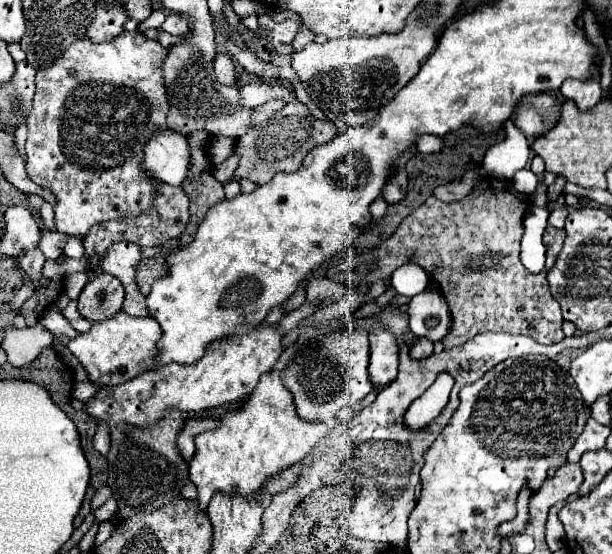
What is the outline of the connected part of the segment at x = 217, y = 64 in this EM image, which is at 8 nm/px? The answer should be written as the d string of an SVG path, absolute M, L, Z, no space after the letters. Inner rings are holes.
M216 53L216 57L214 57L214 73L216 73L216 79L220 83L224 83L224 85L236 83L236 77L234 77L234 61L226 53Z

